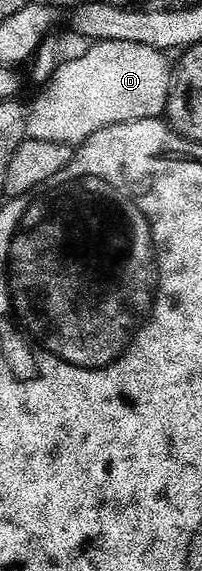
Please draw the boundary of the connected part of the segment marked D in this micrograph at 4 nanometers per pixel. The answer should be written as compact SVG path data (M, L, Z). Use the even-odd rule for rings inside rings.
M100 41L89 46L87 53L82 53L79 57L74 57L71 61L63 60L57 71L52 75L52 79L44 86L41 86L38 98L34 101L32 108L26 114L26 135L31 141L47 141L48 143L64 143L65 145L79 146L82 142L96 135L96 131L107 129L113 125L127 125L133 121L143 121L144 119L158 119L166 113L166 104L170 98L170 83L172 80L172 65L166 62L167 54L160 49L144 47L140 43L108 43Z

